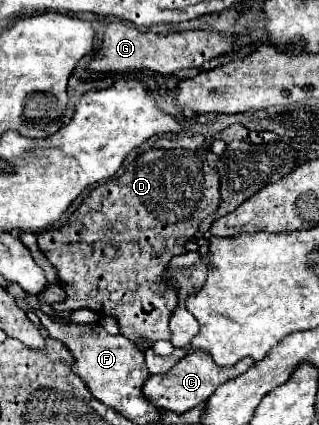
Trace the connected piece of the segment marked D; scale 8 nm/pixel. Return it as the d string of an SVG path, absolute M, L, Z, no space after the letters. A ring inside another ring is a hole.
M204 148L148 150L130 162L120 176L98 186L62 228L38 232L38 246L48 262L58 270L60 286L66 292L64 304L54 308L88 308L102 316L114 316L118 320L120 334L134 344L138 344L138 338L170 340L168 322L178 304L178 294L172 286L168 286L166 270L174 256L186 252L184 244L198 234L200 222L214 214L220 204L216 160L218 156Z

